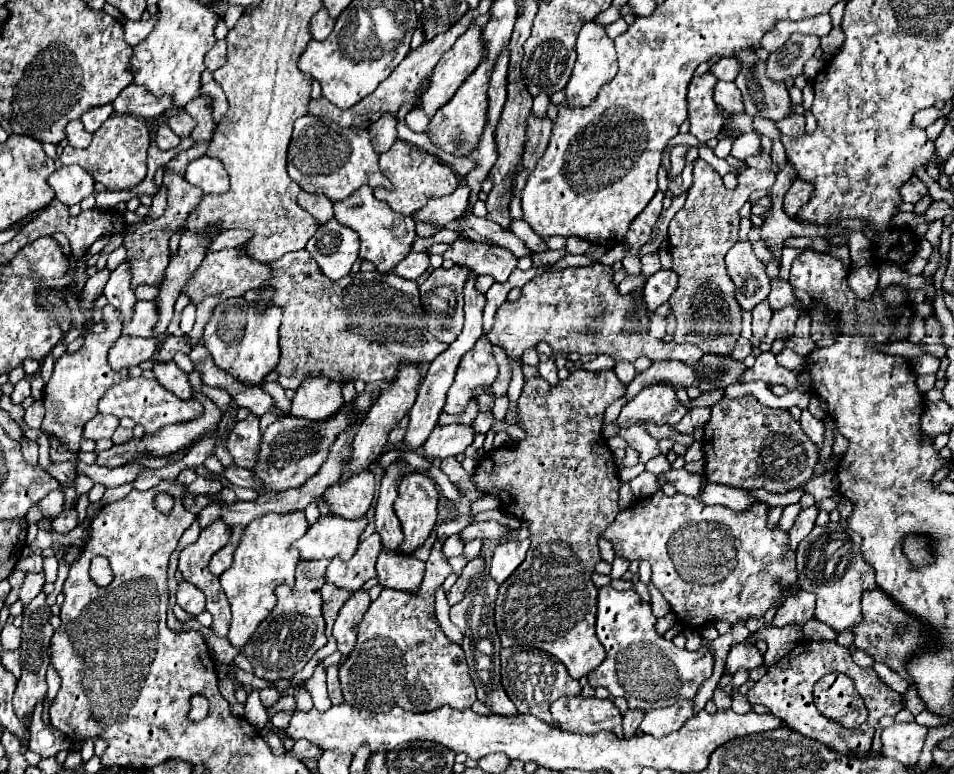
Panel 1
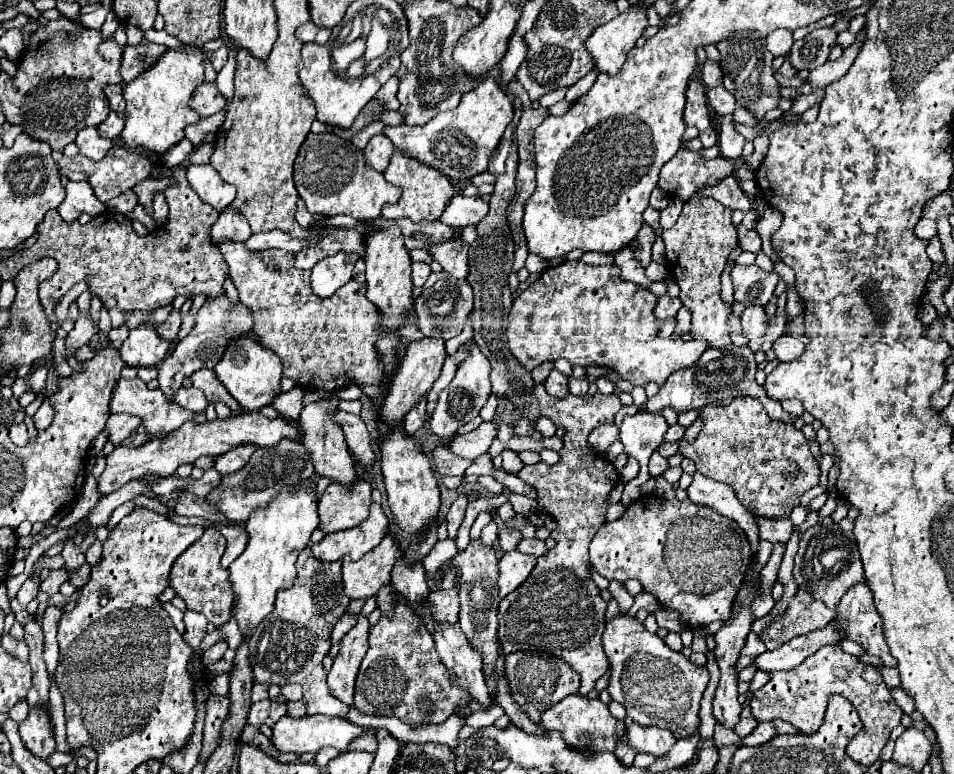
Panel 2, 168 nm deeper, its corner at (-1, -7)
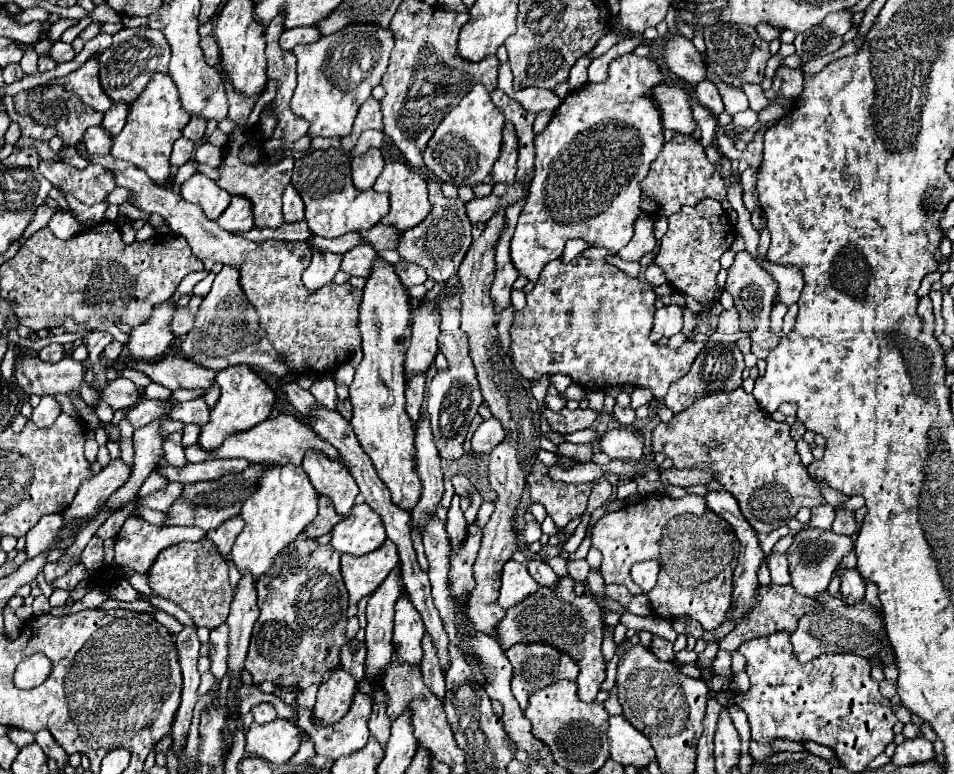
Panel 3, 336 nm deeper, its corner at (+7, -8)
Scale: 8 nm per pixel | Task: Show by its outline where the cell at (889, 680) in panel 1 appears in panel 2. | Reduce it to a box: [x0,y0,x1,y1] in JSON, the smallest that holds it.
[890,689,914,715]

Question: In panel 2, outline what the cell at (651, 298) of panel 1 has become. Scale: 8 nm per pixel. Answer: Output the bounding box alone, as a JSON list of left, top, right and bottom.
[654,295,682,321]

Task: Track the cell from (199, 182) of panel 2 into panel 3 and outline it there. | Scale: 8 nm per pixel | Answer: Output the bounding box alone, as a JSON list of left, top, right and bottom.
[180,172,230,220]

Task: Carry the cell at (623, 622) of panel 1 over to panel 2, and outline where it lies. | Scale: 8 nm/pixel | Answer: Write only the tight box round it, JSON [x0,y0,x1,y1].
[602,615,708,739]

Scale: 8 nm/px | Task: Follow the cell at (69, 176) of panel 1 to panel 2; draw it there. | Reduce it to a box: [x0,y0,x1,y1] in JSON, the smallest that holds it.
[58,181,106,223]

